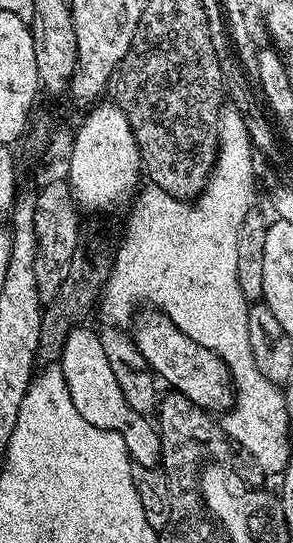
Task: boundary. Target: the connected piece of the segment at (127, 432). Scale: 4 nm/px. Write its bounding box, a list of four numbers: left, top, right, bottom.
[58,326,162,469]

